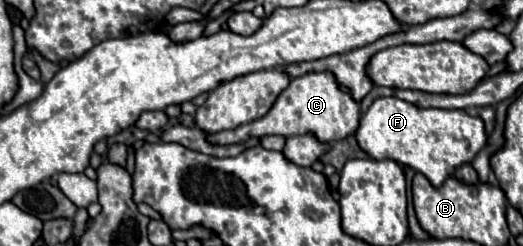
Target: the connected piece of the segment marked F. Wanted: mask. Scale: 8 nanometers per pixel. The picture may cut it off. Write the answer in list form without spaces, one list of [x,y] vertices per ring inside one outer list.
[[[390,96],[376,98],[368,112],[362,114],[356,142],[370,158],[390,158],[398,164],[410,166],[422,172],[438,188],[448,176],[452,176],[454,168],[472,162],[472,158],[484,148],[486,134],[484,122],[478,116],[466,114],[464,110],[420,108]]]

